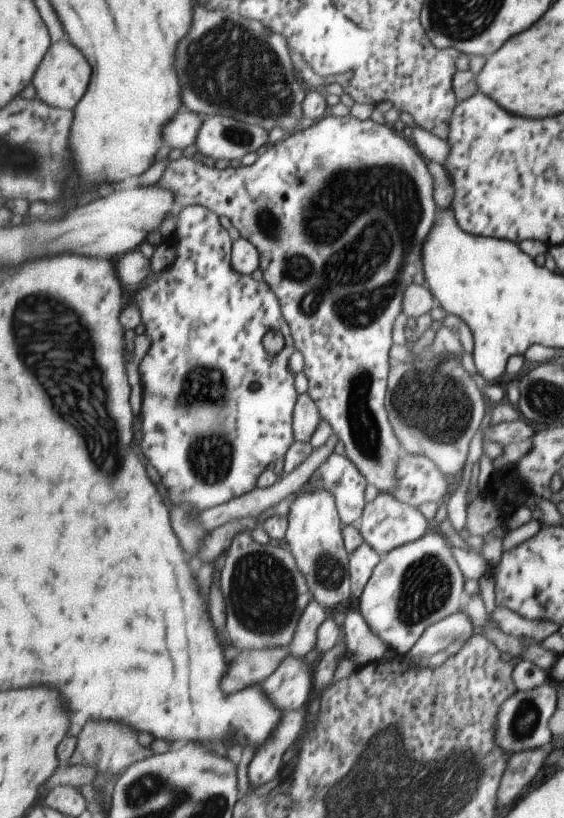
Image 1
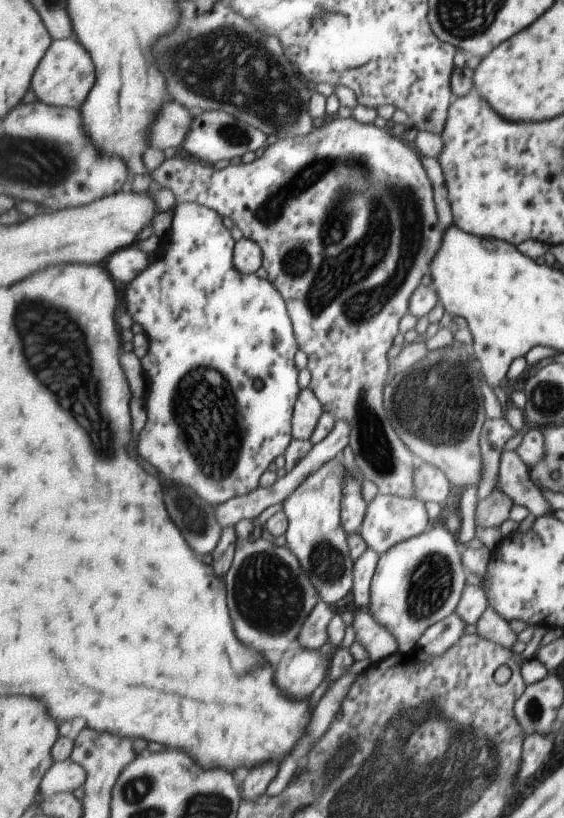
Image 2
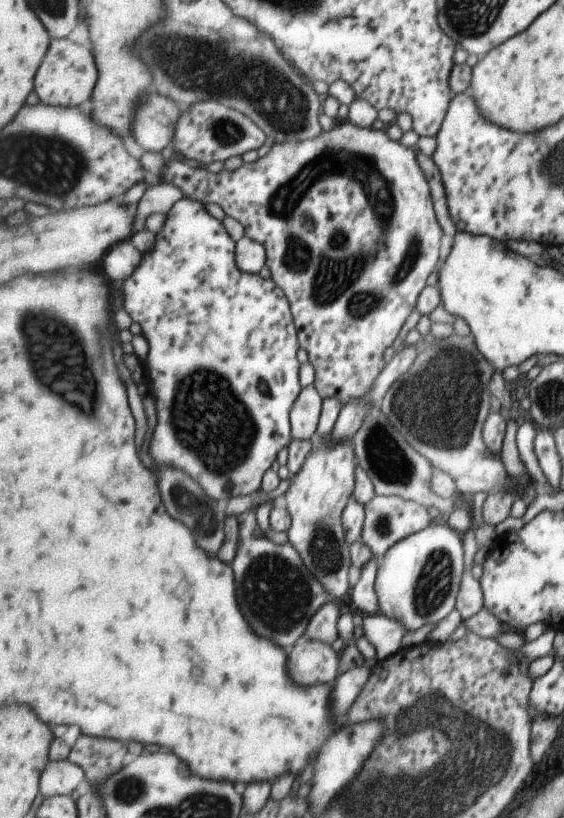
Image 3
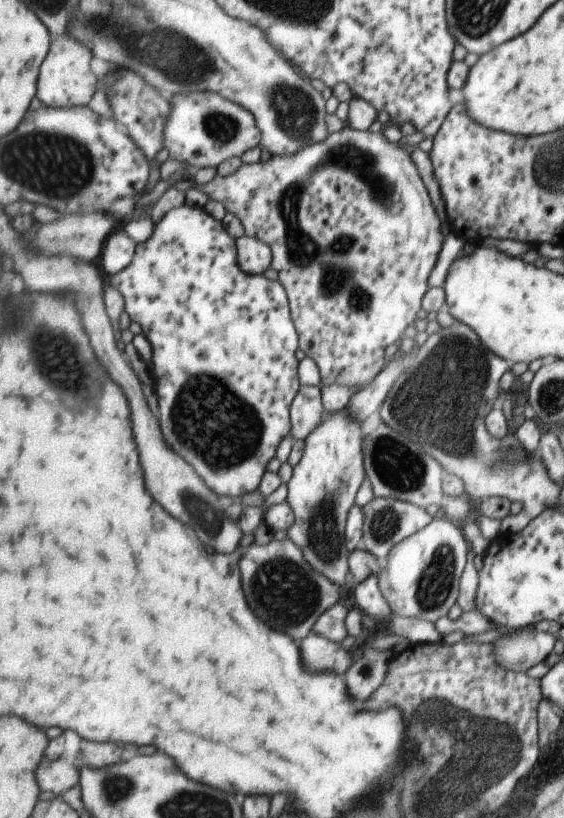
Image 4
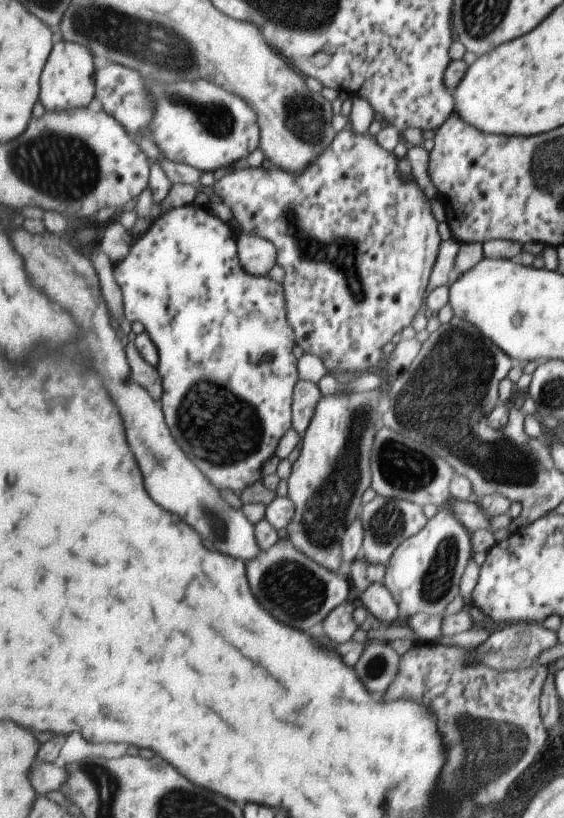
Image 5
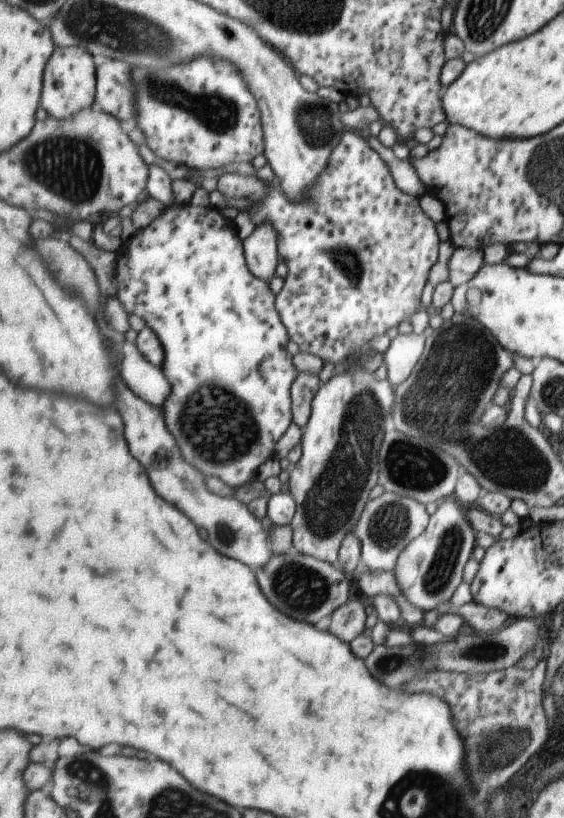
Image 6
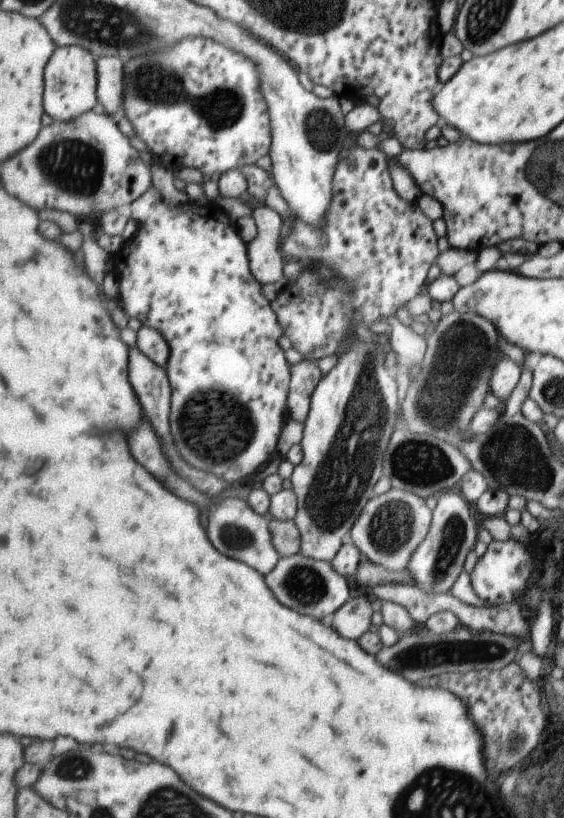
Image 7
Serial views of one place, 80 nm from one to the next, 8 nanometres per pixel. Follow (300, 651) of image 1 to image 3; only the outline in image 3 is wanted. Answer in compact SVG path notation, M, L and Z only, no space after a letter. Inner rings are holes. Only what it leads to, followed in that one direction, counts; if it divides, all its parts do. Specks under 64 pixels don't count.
M329 601L329 604L325 604L313 617L312 622L308 624L304 636L316 641L333 644L340 636L339 622L341 615L339 606Z

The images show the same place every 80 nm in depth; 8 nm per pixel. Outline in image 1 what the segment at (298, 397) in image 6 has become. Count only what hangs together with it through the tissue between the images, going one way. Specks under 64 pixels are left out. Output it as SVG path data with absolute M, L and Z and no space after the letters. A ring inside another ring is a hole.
M308 393L301 395L296 402L294 412L294 436L297 441L309 443L316 434L317 426L321 424L319 406Z

